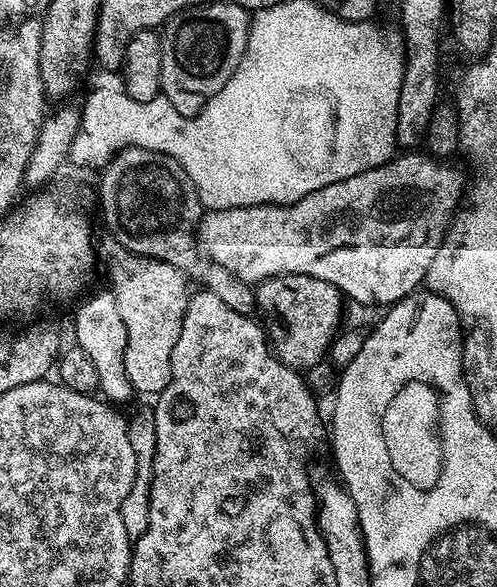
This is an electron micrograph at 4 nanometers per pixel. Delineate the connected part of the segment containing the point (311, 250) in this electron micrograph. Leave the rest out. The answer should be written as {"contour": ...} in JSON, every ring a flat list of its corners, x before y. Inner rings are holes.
{"contour":[[395,155,392,156,391,160,387,161,384,165,377,166,376,169,370,169,369,171,361,171,361,175,353,175,353,179,341,179,337,183,329,183,329,187,321,187,321,191,313,191,309,195,305,195,305,199,301,199,300,201,293,202,292,205,254,205,253,207,237,207,236,209,212,209,210,211,204,212,203,216,199,218,197,222,197,245,201,250,202,256,213,262,214,265,220,265,221,267,225,267,225,271,229,271,233,276,237,279,241,279,242,281,246,281,248,283,258,283,266,279,266,277,276,277,277,275,285,275,288,273,289,275,313,275,317,279,325,279,329,283,333,283,339,288,339,292,346,295,348,298,351,297,356,301,359,305,383,305,382,307,390,307,395,304,396,301,400,301,401,298,406,297,408,293,418,290,420,286,424,284,427,280,427,272,429,271,429,263,433,263,433,255,443,242,443,234,447,232,447,228,449,226,449,222,451,221,453,214,455,213,457,206,464,200,465,197,465,183,463,185,463,173,459,169,454,169,451,165,439,165,438,156,435,155,427,155,431,157,411,157,415,155],[347,213,379,213,375,217,375,222,371,225,371,230,368,231,367,234,362,237,359,233,354,233,353,230,347,226]]}

